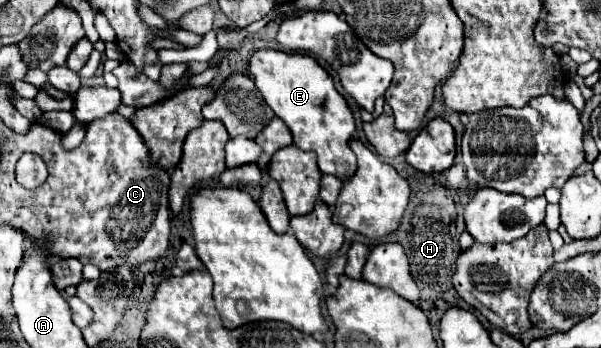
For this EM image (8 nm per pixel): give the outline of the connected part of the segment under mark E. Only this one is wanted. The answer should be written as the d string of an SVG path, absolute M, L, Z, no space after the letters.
M259 49L249 61L249 73L261 91L265 103L289 127L293 143L303 151L315 151L321 173L335 175L341 181L355 173L355 153L347 141L355 133L353 113L339 95L331 75L309 55Z

